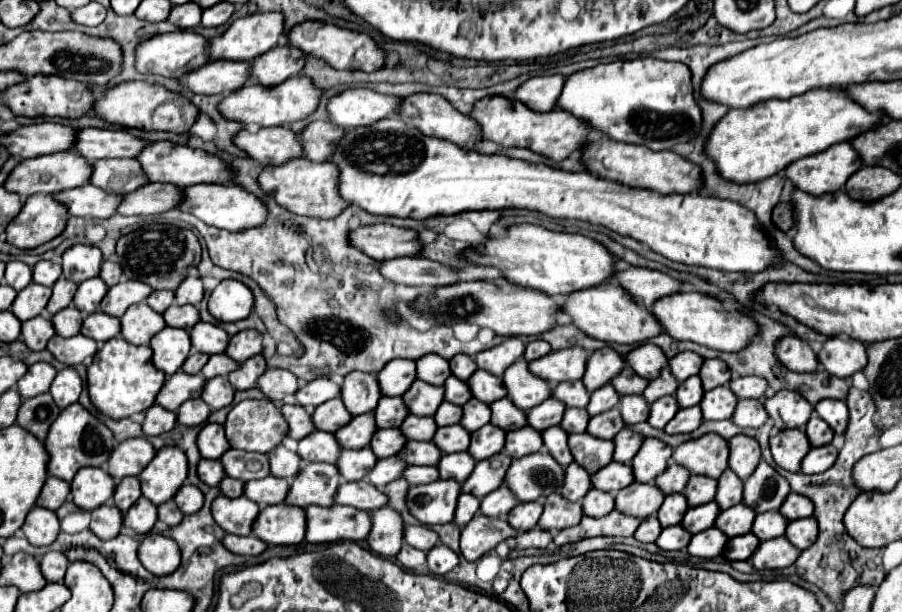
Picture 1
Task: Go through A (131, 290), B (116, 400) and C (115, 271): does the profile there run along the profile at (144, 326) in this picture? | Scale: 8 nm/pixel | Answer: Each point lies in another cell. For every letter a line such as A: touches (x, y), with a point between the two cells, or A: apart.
A: touches (132, 305)
B: touches (133, 344)
C: apart

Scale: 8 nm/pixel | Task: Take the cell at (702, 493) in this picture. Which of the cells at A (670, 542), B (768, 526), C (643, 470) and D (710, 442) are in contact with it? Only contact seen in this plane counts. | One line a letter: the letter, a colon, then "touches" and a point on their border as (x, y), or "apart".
A: apart
B: apart
C: apart
D: touches (704, 475)

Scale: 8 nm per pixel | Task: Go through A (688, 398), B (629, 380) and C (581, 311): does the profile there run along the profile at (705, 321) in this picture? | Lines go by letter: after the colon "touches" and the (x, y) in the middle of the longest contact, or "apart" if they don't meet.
A: apart
B: apart
C: touches (658, 320)

